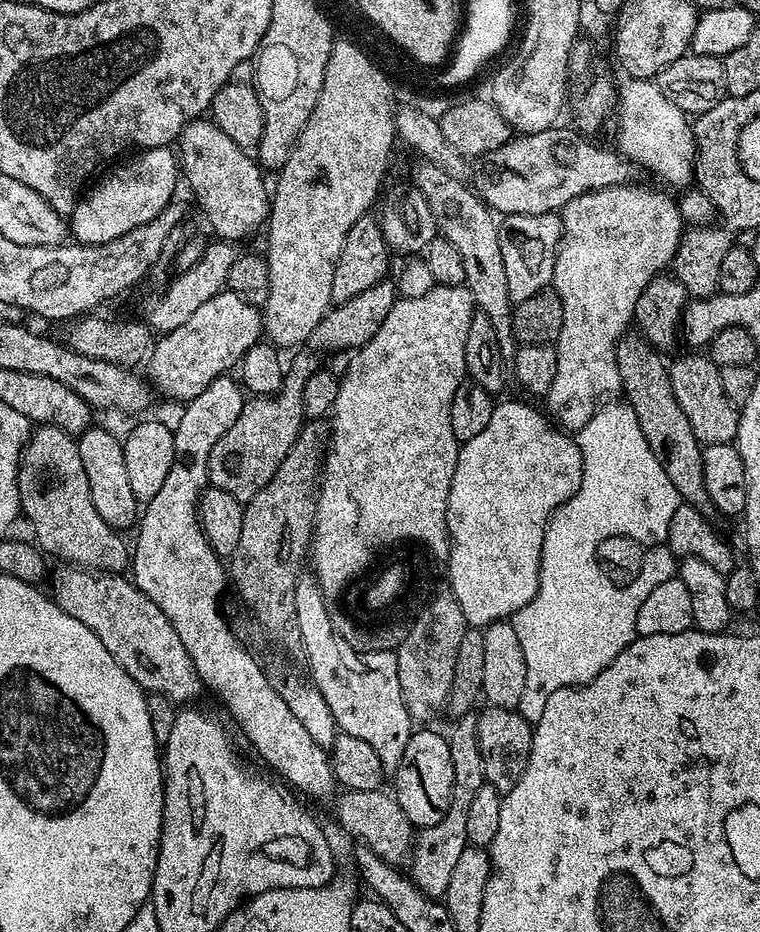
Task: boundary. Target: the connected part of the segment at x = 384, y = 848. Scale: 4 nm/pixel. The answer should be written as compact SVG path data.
M380 788L374 790L345 791L344 797L336 804L336 816L340 824L363 847L370 849L378 858L393 866L400 866L409 859L414 843L414 826L410 818L406 818L406 810L391 791L384 792Z

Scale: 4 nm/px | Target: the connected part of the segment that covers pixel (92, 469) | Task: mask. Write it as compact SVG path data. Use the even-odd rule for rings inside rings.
M89 426L79 433L76 445L78 454L82 454L82 466L86 469L86 482L90 482L90 498L94 498L94 506L106 526L117 530L125 530L137 523L138 501L134 498L134 490L130 486L130 478L126 475L126 458L121 437L107 432L104 428Z

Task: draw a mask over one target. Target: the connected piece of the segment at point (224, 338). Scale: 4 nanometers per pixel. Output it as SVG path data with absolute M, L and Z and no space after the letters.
M225 290L210 298L210 302L198 306L178 330L165 332L155 341L146 361L146 376L151 387L159 395L161 392L161 397L187 402L198 398L198 394L219 376L229 375L239 365L246 350L261 340L261 309Z

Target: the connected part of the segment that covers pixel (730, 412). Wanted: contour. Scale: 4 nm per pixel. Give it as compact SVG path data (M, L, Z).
M707 354L692 355L696 356L680 356L667 365L678 406L682 406L682 414L686 414L690 430L694 430L694 438L698 438L701 445L731 444L738 434L740 413L737 405L722 390L721 368Z

